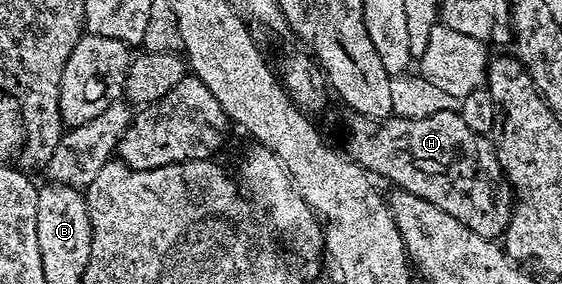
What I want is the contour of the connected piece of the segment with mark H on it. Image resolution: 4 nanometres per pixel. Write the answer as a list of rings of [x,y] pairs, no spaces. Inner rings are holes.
[[[346,110],[344,114],[343,151],[354,163],[374,176],[386,175],[394,188],[451,213],[455,221],[467,225],[479,237],[497,241],[504,236],[513,216],[513,188],[499,165],[496,146],[469,128],[461,114],[443,111],[422,119],[392,114],[377,122],[358,111]]]

